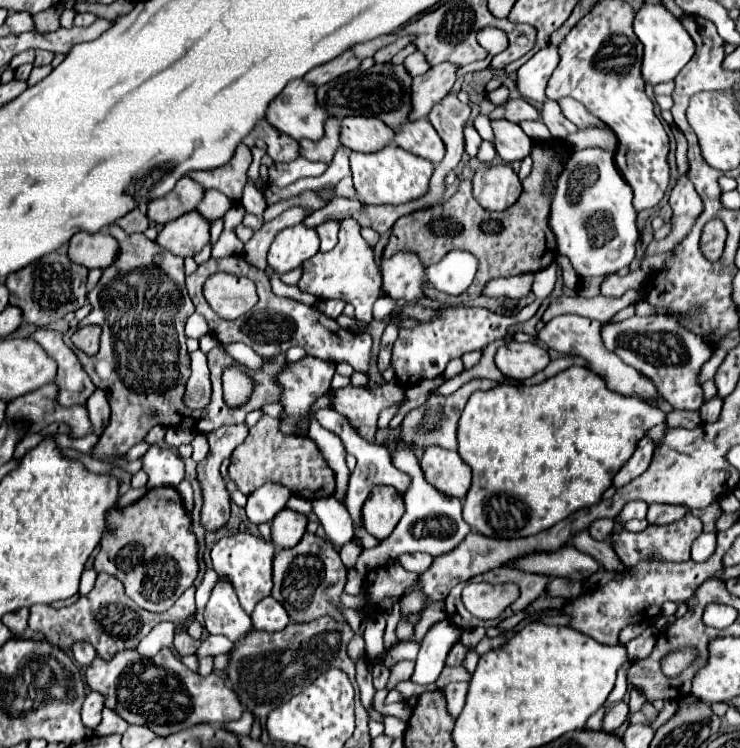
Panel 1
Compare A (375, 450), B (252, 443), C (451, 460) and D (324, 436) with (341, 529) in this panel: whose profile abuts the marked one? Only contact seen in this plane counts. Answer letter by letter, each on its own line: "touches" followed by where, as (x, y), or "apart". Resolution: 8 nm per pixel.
A: touches (349, 513)
B: touches (322, 497)
C: apart
D: touches (337, 499)

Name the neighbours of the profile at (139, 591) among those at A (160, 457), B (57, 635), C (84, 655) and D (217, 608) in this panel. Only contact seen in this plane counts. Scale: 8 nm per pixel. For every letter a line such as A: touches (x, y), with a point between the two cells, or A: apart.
A: touches (163, 485)
B: touches (135, 601)
C: apart
D: apart

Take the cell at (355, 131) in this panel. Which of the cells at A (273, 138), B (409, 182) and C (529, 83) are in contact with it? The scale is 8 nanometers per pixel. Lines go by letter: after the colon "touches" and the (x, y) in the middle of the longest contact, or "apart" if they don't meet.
A: apart
B: touches (373, 151)
C: apart

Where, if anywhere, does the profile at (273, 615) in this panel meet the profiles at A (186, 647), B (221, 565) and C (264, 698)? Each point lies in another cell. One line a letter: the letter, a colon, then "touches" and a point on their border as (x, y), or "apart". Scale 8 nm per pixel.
A: apart
B: touches (258, 602)
C: touches (273, 631)

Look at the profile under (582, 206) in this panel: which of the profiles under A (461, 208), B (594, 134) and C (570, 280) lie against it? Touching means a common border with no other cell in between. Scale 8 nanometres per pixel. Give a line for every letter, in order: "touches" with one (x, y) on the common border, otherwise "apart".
A: touches (548, 224)
B: touches (595, 148)
C: touches (570, 265)

